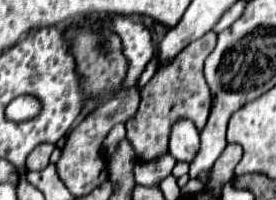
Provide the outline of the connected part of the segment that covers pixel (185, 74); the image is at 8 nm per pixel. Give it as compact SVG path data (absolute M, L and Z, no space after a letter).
M207 32L203 38L191 42L169 66L161 68L141 90L141 104L135 112L133 118L129 118L125 124L116 124L103 141L103 150L107 159L115 152L119 142L126 137L131 142L135 156L141 162L153 162L157 158L161 158L167 152L167 144L169 144L169 134L171 134L171 126L181 120L181 118L189 118L191 122L195 122L197 130L201 132L205 122L203 116L209 114L211 108L211 94L209 88L205 86L205 78L203 78L203 62L209 56L209 52L213 50L217 40L215 32Z

